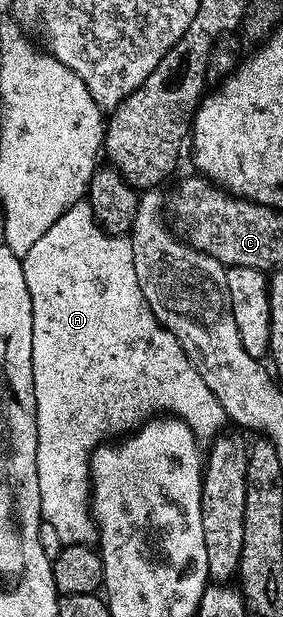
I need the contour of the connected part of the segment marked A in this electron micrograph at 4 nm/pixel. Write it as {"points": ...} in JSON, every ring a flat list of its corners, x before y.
{"points":[[80,203,69,207,61,215,61,219,57,219,57,223,53,223,53,227,49,227,49,231,45,231,45,235,41,235,41,239,37,239,33,247,29,247,29,251,22,258,25,283,29,287,29,299,33,303,33,391,37,395,37,479,41,492,41,519,56,528,63,545,91,545,98,540,98,528,90,510,91,456,100,443,116,435,126,435,156,415,179,418,195,432,196,438,215,439,224,428,223,421,228,420,228,415,221,407,221,403,217,403,213,391,205,387,205,379,201,379,201,375,185,355,179,340,156,319,151,308,145,303,145,295,141,295,141,287,137,283,137,271,133,271,133,247,130,236,114,237,105,232,95,222,90,204]]}

